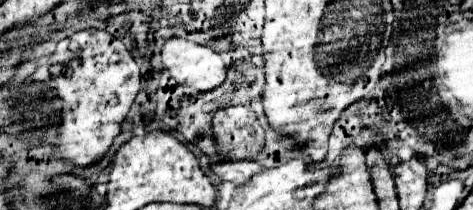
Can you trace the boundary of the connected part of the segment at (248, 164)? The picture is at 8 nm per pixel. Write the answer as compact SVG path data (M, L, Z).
M222 161L222 163L210 163L210 169L222 181L232 181L234 185L242 185L260 171L260 165L256 161Z

